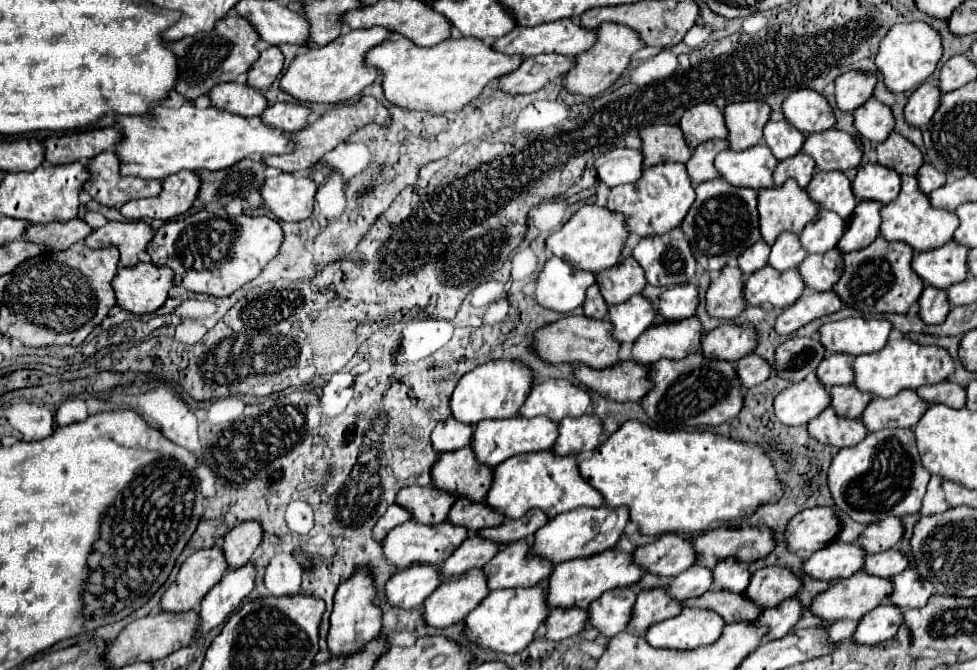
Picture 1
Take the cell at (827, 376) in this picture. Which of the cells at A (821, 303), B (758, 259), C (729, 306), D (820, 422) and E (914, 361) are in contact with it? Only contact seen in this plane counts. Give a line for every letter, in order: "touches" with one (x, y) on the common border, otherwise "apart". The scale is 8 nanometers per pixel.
A: apart
B: apart
C: apart
D: apart
E: touches (852, 371)

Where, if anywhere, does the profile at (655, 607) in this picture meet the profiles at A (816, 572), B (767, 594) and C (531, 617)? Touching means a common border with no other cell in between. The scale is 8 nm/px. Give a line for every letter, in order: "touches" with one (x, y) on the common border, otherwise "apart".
A: apart
B: apart
C: apart

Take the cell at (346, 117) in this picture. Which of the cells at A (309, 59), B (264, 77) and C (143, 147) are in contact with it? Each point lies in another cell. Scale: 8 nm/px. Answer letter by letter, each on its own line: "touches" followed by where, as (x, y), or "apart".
A: touches (350, 100)
B: apart
C: touches (283, 153)

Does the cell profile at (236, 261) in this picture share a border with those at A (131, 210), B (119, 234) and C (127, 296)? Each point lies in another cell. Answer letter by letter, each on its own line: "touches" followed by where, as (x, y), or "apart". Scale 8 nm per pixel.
A: touches (179, 216)
B: touches (149, 243)
C: touches (163, 266)

